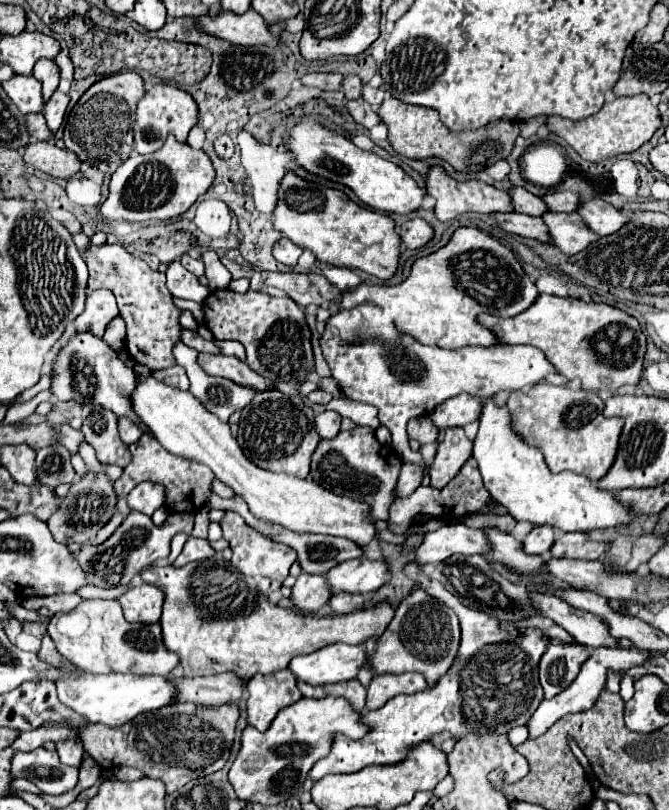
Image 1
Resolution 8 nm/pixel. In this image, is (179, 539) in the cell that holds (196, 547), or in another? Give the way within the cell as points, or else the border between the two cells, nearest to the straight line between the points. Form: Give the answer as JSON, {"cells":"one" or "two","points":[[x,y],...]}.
{"cells":"two","points":[[173,565],[173,562],[175,562],[175,560],[179,557],[179,554],[183,552],[185,542],[187,542],[187,538],[189,538],[189,536]]}

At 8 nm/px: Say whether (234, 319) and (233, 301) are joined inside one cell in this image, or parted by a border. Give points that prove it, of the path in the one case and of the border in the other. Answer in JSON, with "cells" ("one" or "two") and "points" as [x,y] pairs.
{"cells":"one","points":[[233,310]]}

